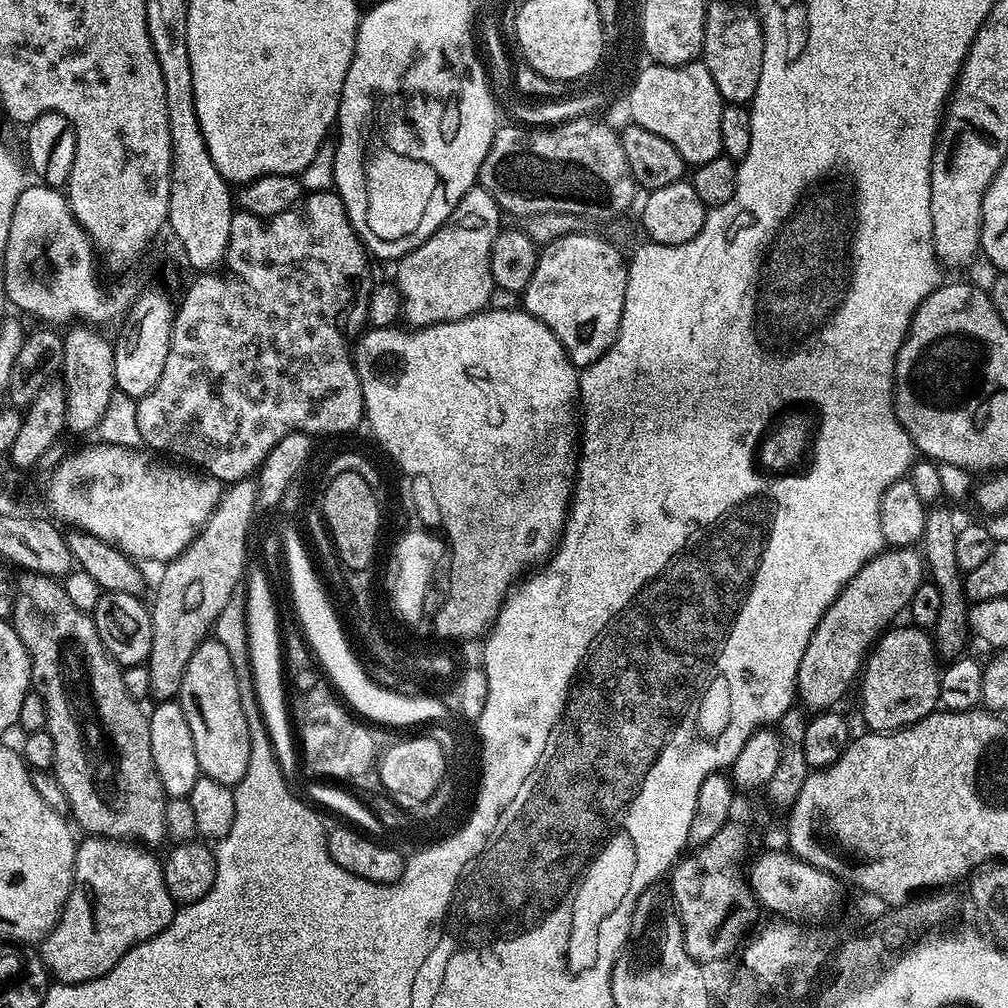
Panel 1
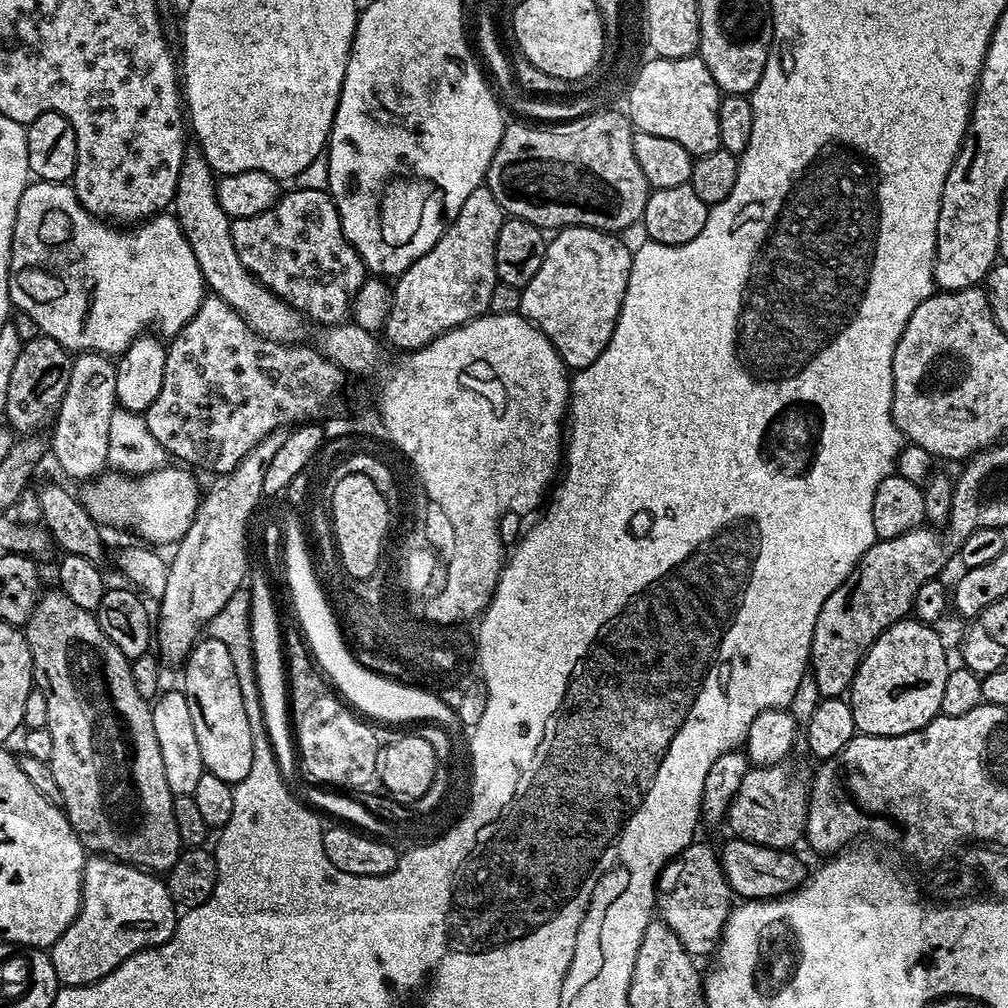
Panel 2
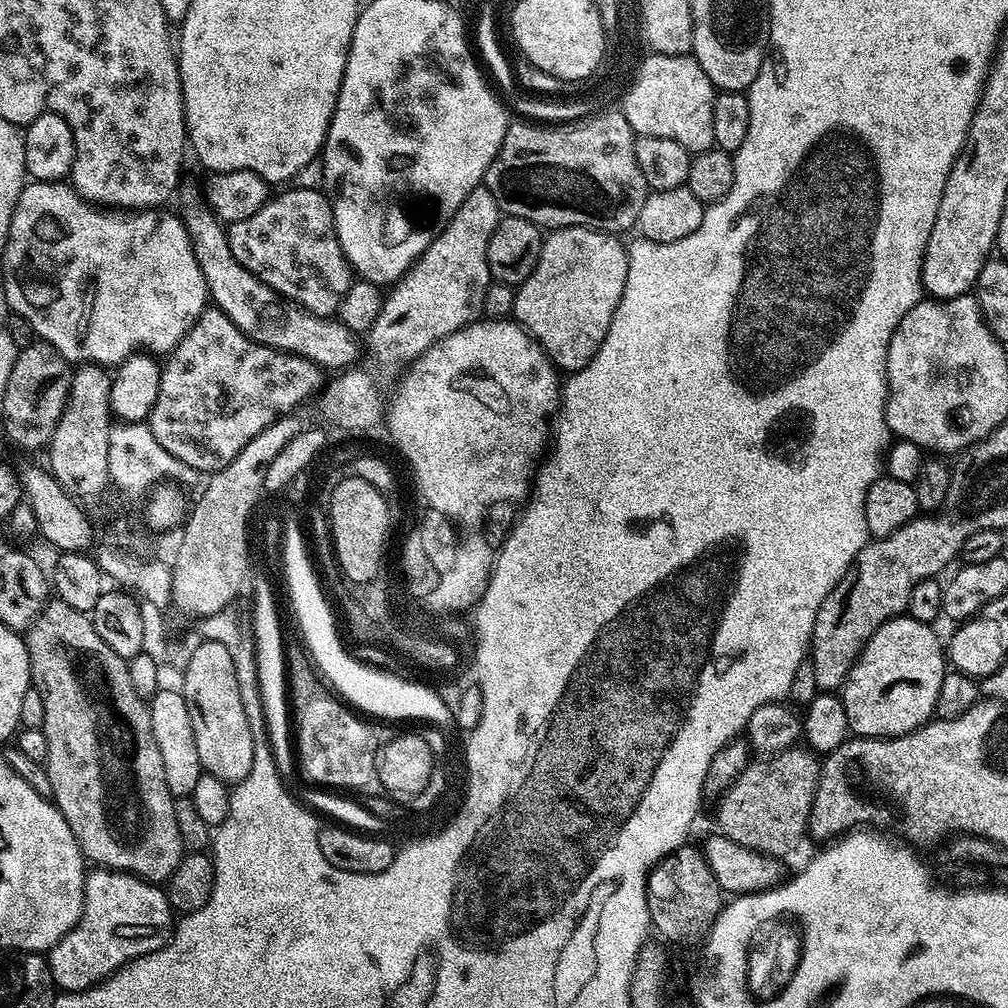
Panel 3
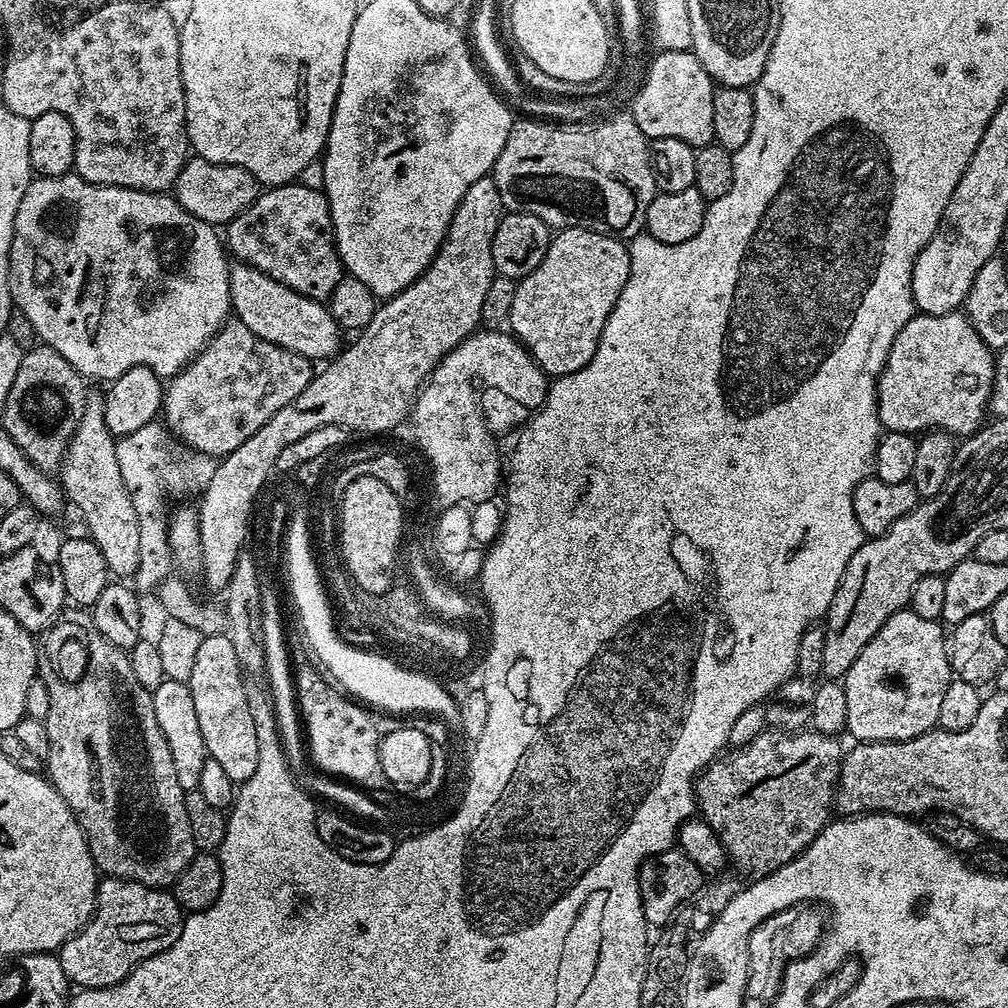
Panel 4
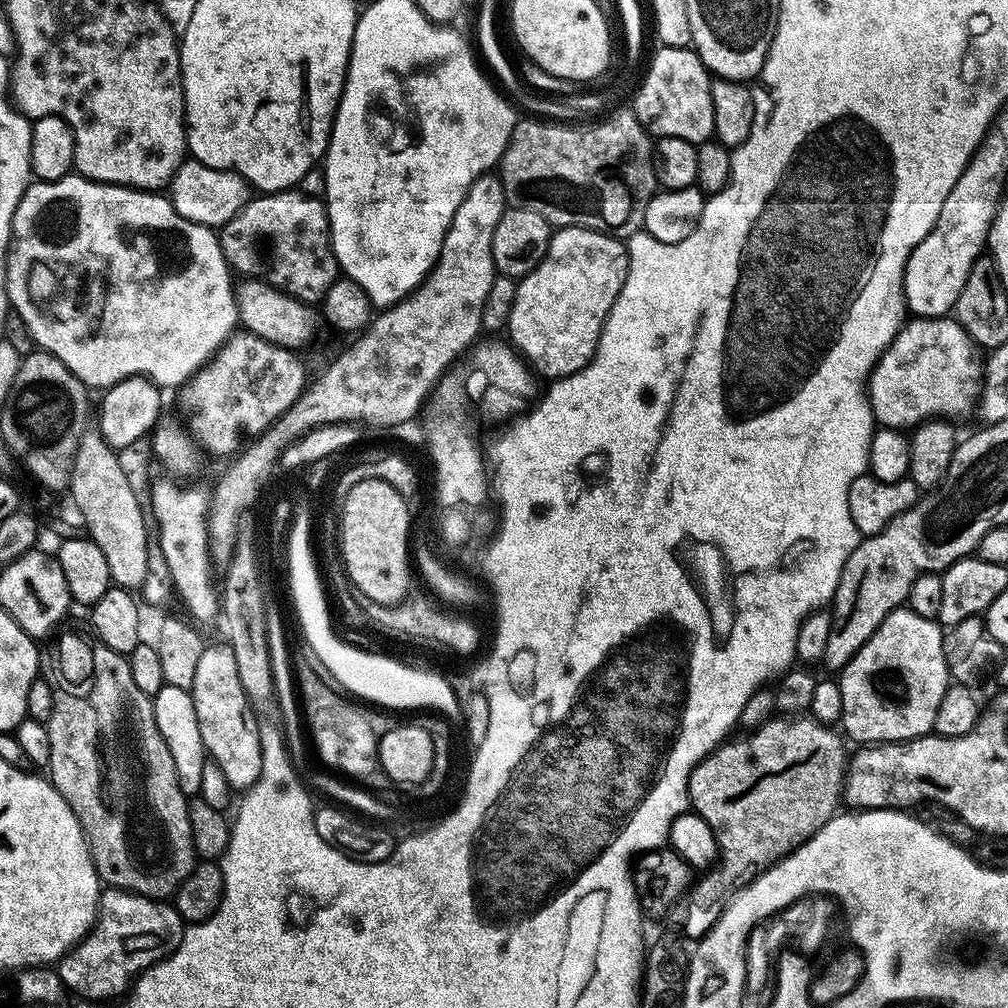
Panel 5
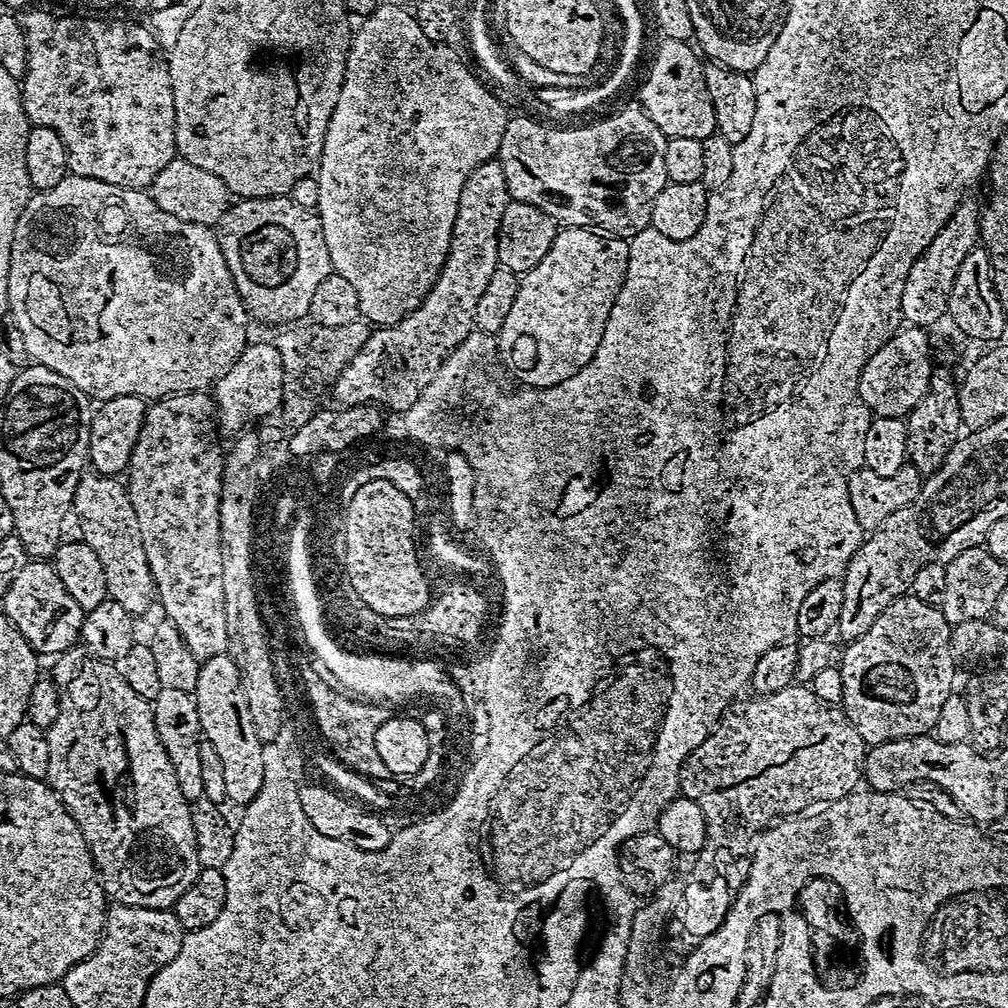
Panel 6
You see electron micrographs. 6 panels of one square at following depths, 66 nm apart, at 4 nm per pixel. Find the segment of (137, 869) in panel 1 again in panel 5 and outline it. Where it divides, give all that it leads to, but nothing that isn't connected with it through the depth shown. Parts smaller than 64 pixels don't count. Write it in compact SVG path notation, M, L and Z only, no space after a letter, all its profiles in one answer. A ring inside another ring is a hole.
M105 887L100 893L100 910L96 925L63 960L59 961L58 971L62 982L69 993L76 995L77 992L88 1000L112 1000L120 995L123 997L133 987L136 977L141 972L145 972L159 960L168 959L182 942L185 927L185 920L176 913L171 903L151 900L149 896L139 896L133 892L123 892L120 888Z

